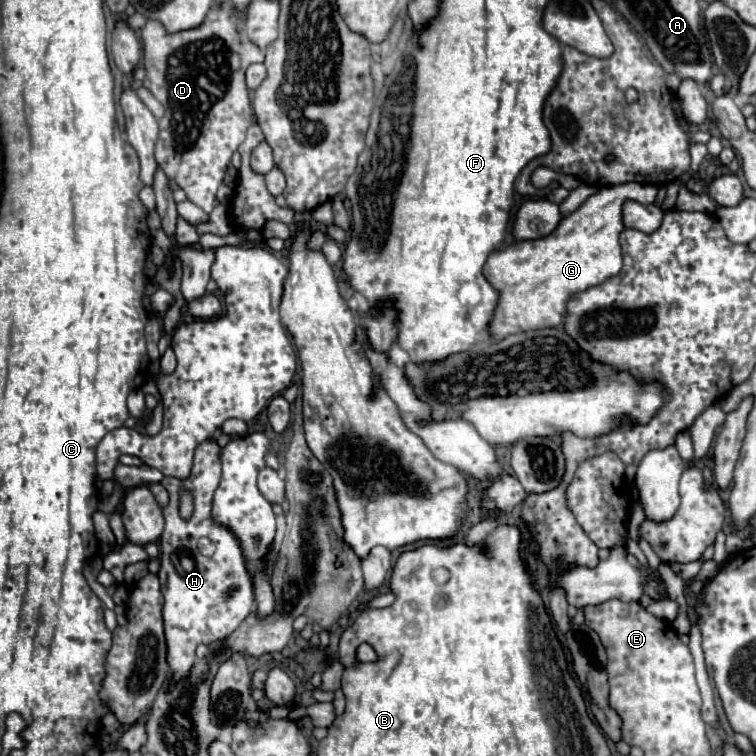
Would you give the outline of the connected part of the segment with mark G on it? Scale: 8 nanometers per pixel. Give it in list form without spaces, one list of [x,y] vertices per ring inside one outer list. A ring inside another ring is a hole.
[[[624,183],[604,187],[588,197],[574,213],[562,217],[556,231],[534,241],[516,241],[492,251],[484,263],[484,277],[500,293],[492,323],[488,325],[492,341],[500,341],[520,331],[556,327],[564,323],[570,295],[600,285],[622,269],[622,251],[618,235],[622,233],[622,205],[632,199],[652,203],[658,189],[654,185]]]

